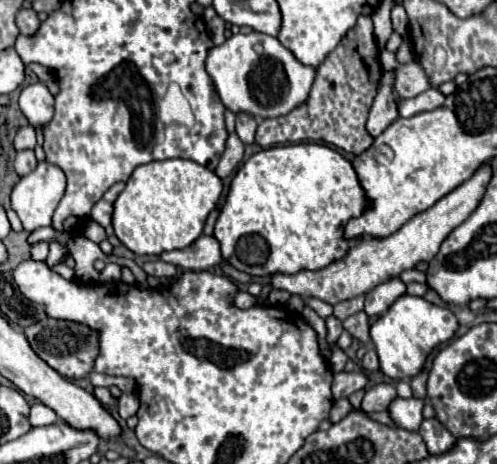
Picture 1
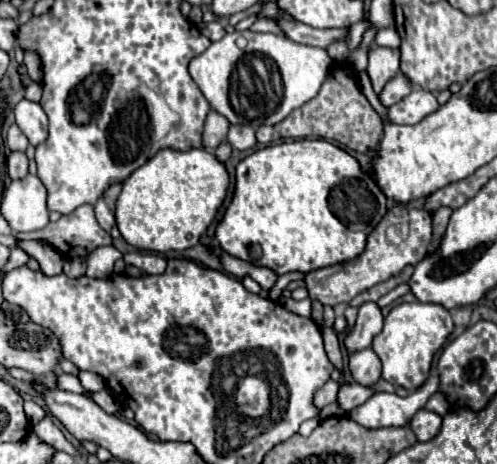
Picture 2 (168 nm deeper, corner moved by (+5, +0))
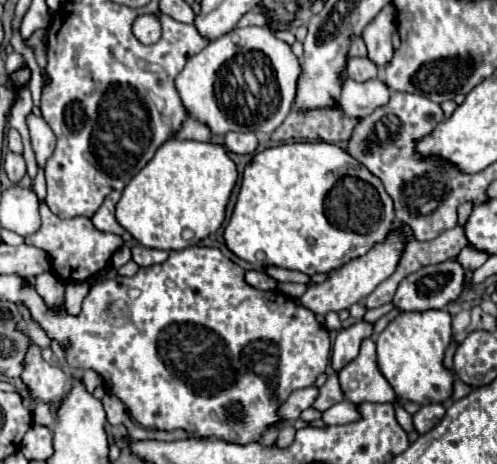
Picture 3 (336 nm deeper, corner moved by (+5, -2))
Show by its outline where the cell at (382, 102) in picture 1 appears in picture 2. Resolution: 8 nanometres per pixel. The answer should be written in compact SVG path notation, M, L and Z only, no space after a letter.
M374 46L370 52L370 62L366 74L370 76L374 92L382 92L388 80L392 80L400 72L400 52L398 48L380 48Z

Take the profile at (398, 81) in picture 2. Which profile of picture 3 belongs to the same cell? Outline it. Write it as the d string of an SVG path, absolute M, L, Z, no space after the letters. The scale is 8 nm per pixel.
M346 78L338 108L342 110L342 114L350 118L364 118L372 114L378 106L384 106L388 98L390 98L390 90L378 78L366 82L354 82Z

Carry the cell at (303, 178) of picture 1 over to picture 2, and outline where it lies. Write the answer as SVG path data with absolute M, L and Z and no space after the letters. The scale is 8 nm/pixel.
M294 140L260 148L236 166L234 196L214 234L218 246L234 258L270 268L278 276L286 272L306 274L358 256L366 246L366 236L376 228L386 210L384 194L362 172L356 158L326 140Z

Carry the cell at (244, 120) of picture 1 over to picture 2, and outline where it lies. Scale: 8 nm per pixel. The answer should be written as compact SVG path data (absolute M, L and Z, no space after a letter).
M240 124L240 126L230 126L228 130L228 142L232 144L232 148L238 148L238 150L248 150L256 144L256 136L254 136L254 130L246 124Z

